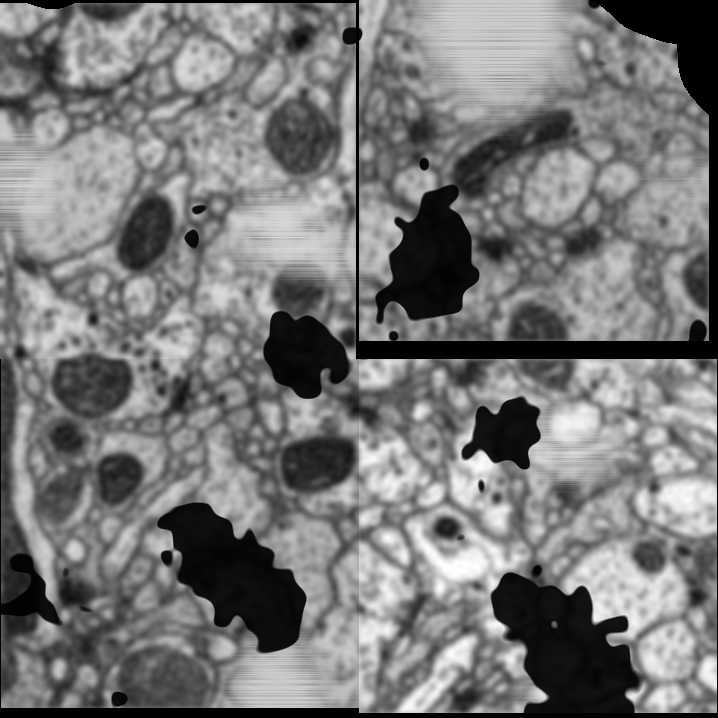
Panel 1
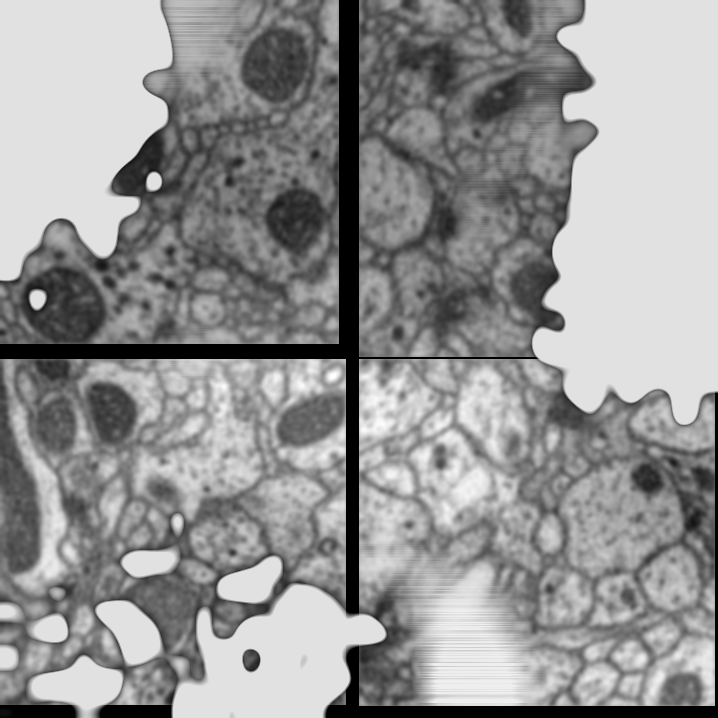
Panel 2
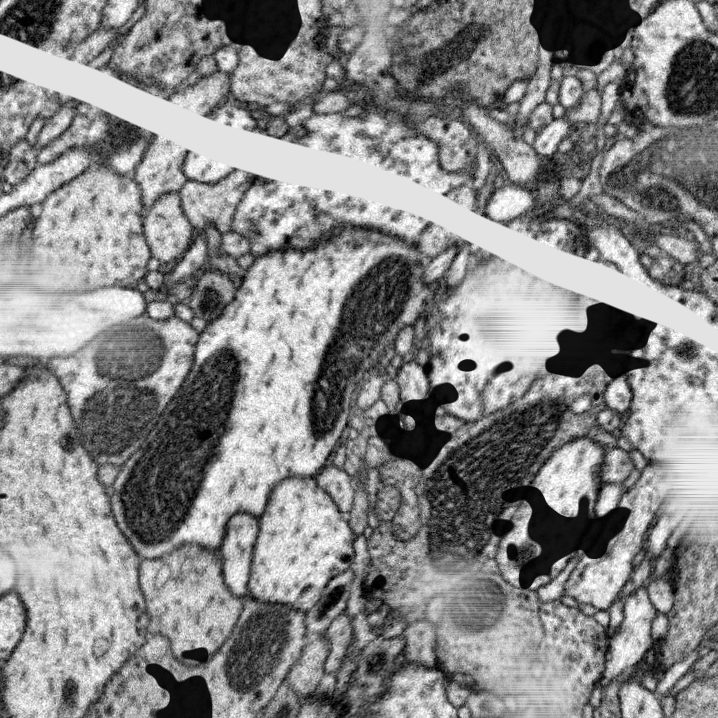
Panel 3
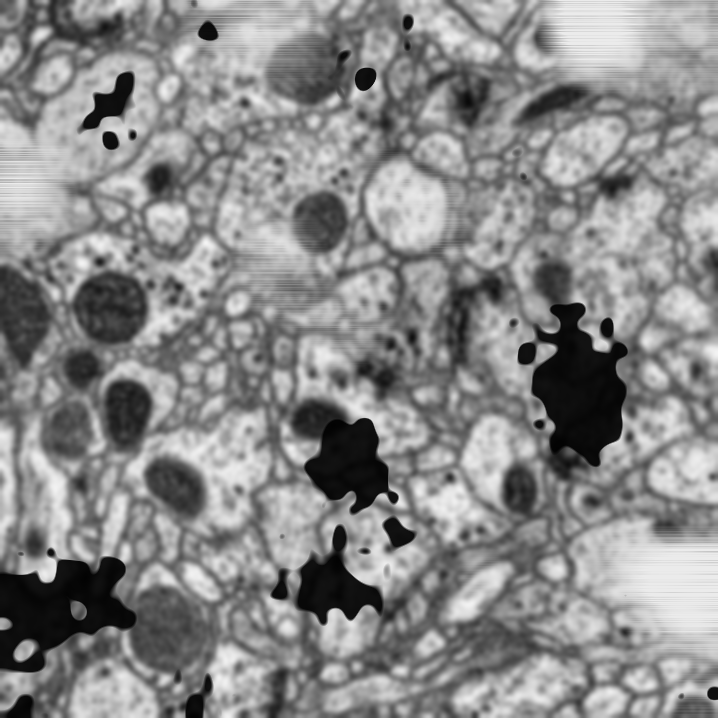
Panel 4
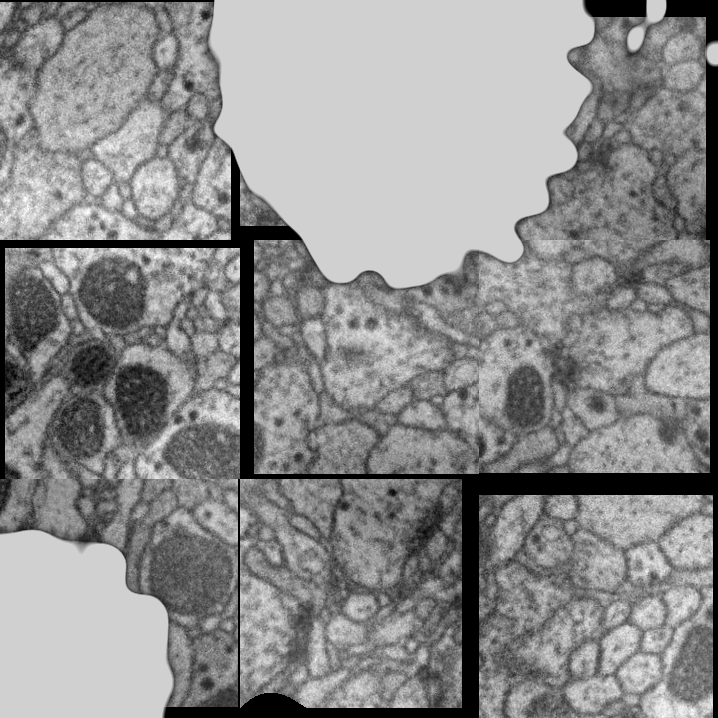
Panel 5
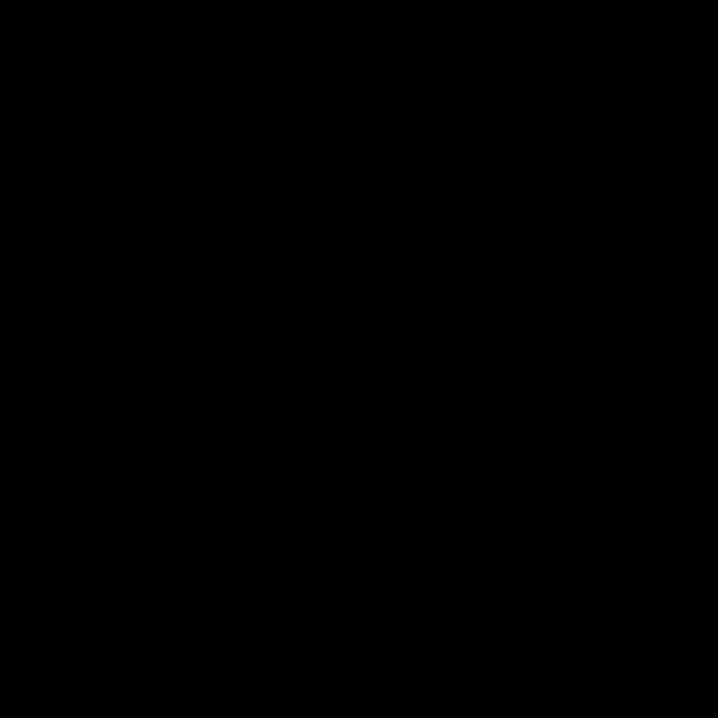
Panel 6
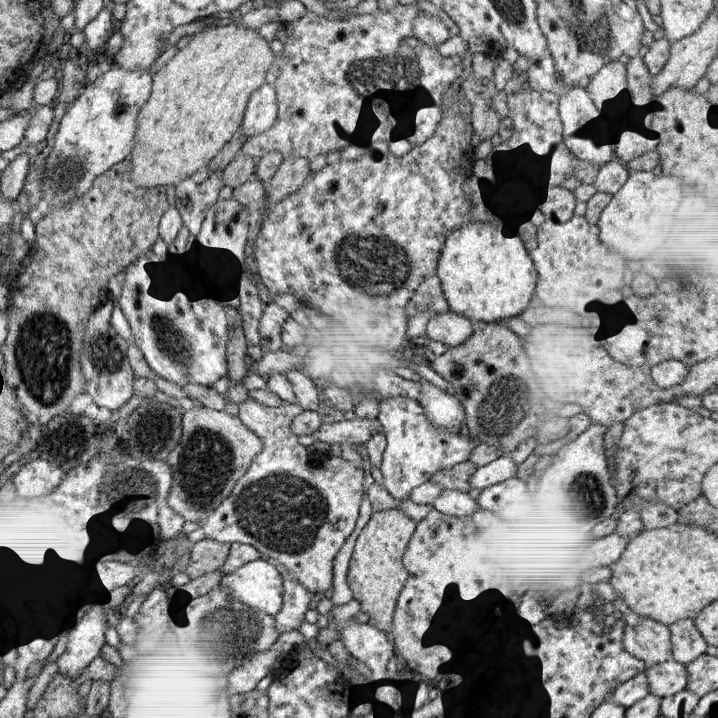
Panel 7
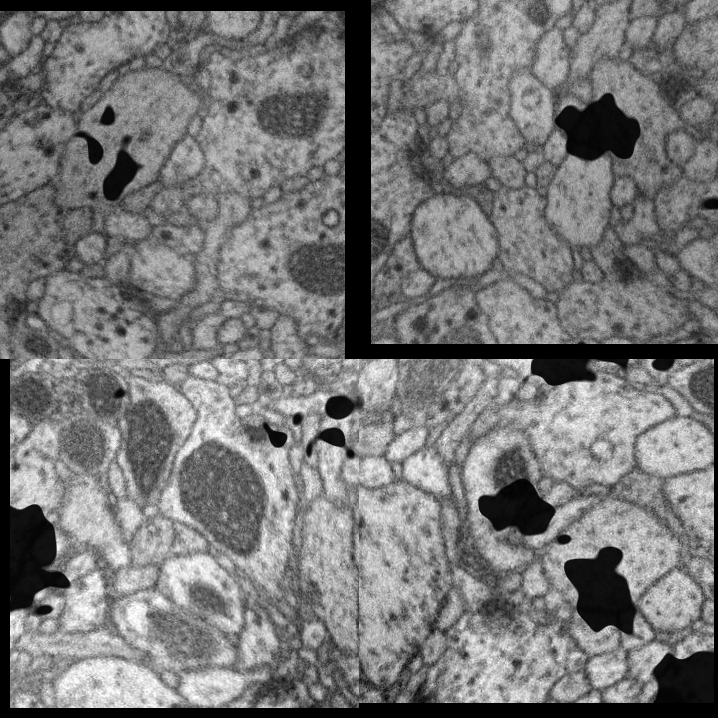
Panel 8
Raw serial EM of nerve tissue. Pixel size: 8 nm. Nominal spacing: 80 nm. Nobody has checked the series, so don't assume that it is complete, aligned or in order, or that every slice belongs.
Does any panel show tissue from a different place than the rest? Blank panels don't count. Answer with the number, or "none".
3

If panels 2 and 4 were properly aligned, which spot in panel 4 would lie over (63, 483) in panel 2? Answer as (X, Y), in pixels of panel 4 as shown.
(75, 479)

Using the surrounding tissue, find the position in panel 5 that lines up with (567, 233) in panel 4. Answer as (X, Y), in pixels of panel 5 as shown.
(566, 204)

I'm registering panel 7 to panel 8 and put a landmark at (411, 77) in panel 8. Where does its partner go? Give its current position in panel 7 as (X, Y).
(466, 88)

